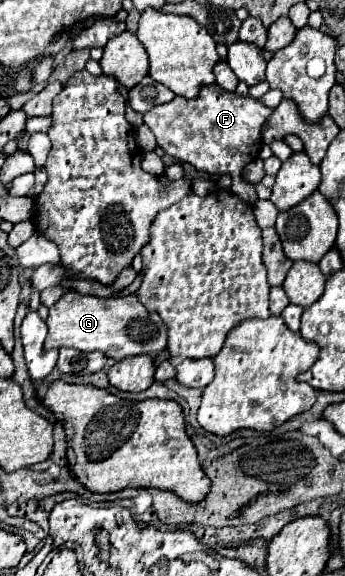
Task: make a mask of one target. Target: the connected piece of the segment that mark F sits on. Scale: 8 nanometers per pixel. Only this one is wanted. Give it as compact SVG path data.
M210 85L194 99L174 97L168 103L154 105L144 115L144 123L152 129L166 155L186 161L198 171L210 175L230 175L231 191L243 201L253 204L258 196L254 186L242 179L242 171L248 163L258 159L262 147L262 125L270 115L272 109L262 105L258 99L240 97L220 89L218 85Z

